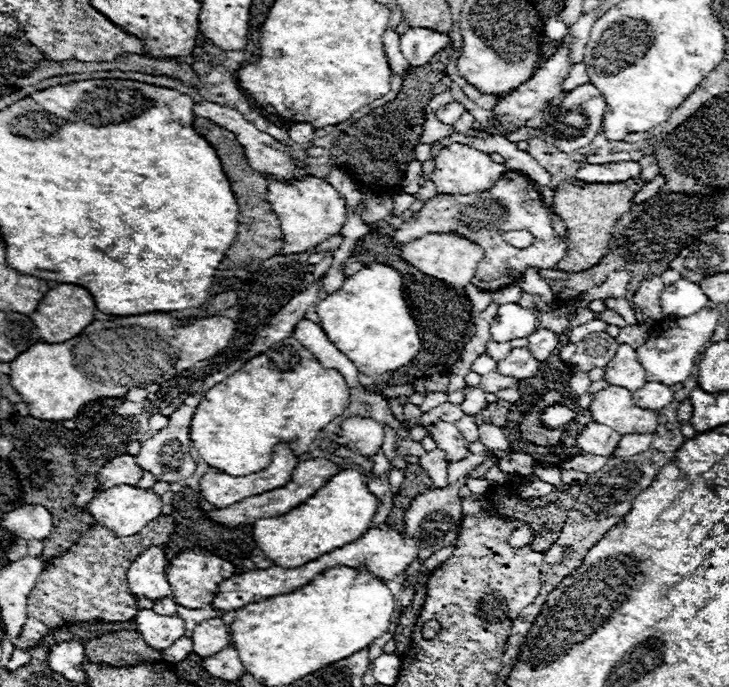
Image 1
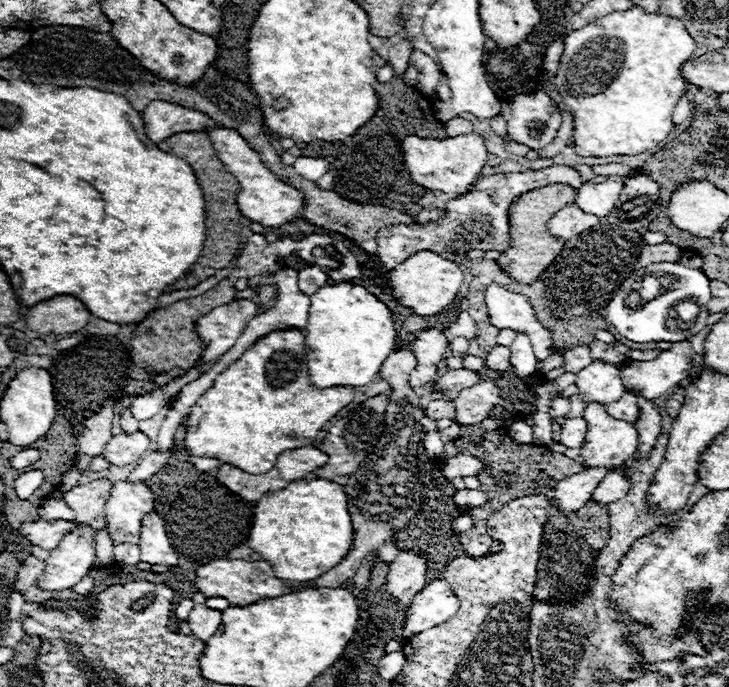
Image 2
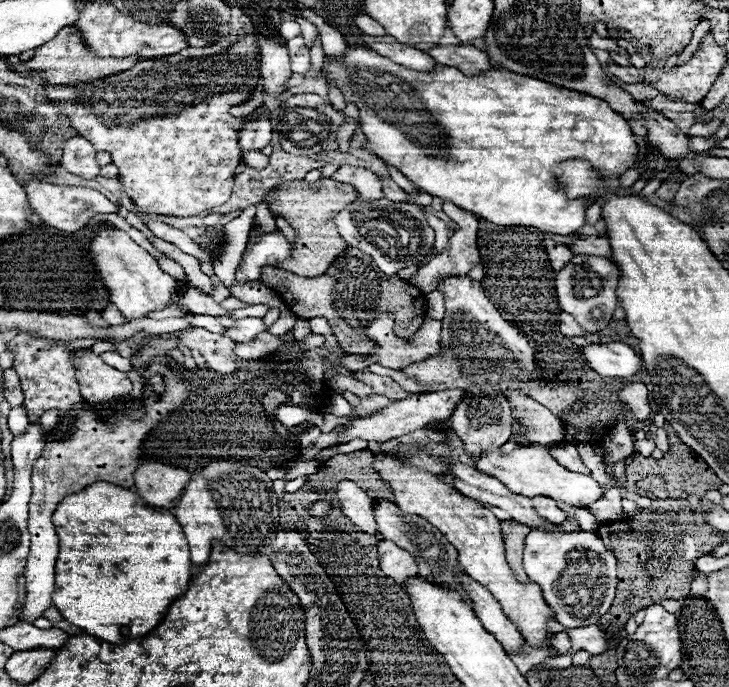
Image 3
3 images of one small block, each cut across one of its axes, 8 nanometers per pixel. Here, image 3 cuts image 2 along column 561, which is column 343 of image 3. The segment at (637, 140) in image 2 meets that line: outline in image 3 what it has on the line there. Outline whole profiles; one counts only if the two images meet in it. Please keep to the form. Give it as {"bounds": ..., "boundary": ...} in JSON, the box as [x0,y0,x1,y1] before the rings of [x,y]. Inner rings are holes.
{"bounds":[328,48,670,236],"boundary":[[[348,48],[342,60],[330,60],[328,72],[340,86],[346,102],[358,106],[360,130],[368,138],[368,152],[396,166],[422,192],[450,200],[492,224],[528,224],[542,232],[560,236],[574,234],[586,226],[588,200],[566,198],[554,176],[556,164],[570,158],[590,162],[592,170],[598,172],[602,180],[622,176],[630,168],[636,168],[640,176],[650,174],[652,180],[670,166],[670,160],[652,144],[646,146],[642,160],[638,160],[638,136],[630,130],[628,120],[614,112],[604,100],[522,76],[506,68],[474,78],[452,66],[440,66],[436,72],[412,72],[368,48]]]}

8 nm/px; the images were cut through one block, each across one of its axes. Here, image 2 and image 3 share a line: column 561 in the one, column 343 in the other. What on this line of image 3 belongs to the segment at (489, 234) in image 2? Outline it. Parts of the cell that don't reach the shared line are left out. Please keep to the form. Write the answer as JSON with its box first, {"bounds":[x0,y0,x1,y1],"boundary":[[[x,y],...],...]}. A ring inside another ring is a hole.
{"bounds":[332,166,384,200],"boundary":[[[340,166],[340,168],[332,174],[332,180],[356,186],[356,192],[358,192],[364,200],[378,200],[378,198],[384,196],[384,194],[382,194],[380,178],[378,178],[374,172],[366,170],[366,168]]]}

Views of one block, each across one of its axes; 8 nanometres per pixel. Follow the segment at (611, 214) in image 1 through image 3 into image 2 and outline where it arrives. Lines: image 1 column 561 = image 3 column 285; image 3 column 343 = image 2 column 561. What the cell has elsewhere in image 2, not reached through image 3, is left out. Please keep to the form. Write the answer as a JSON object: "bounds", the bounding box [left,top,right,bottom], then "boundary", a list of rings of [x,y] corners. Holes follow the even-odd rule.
{"bounds":[500,184,576,284],"boundary":[[[550,184],[546,188],[538,188],[538,192],[526,192],[526,196],[518,198],[518,204],[510,208],[510,228],[512,228],[512,244],[510,252],[500,254],[500,268],[514,276],[514,280],[522,280],[524,284],[530,284],[538,280],[538,276],[554,262],[554,258],[562,252],[564,240],[554,238],[546,230],[546,222],[564,206],[574,204],[576,190],[570,184]]]}

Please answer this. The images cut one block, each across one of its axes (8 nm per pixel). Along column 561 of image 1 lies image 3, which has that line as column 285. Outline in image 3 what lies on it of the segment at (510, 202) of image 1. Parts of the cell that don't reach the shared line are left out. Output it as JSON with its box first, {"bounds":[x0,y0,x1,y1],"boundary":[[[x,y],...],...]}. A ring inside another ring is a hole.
{"bounds":[236,228,290,282],"boundary":[[[252,228],[254,240],[248,242],[244,258],[236,268],[238,282],[250,282],[260,278],[262,266],[274,266],[290,258],[290,244],[286,242],[280,230],[274,232],[260,232],[260,228]]]}

